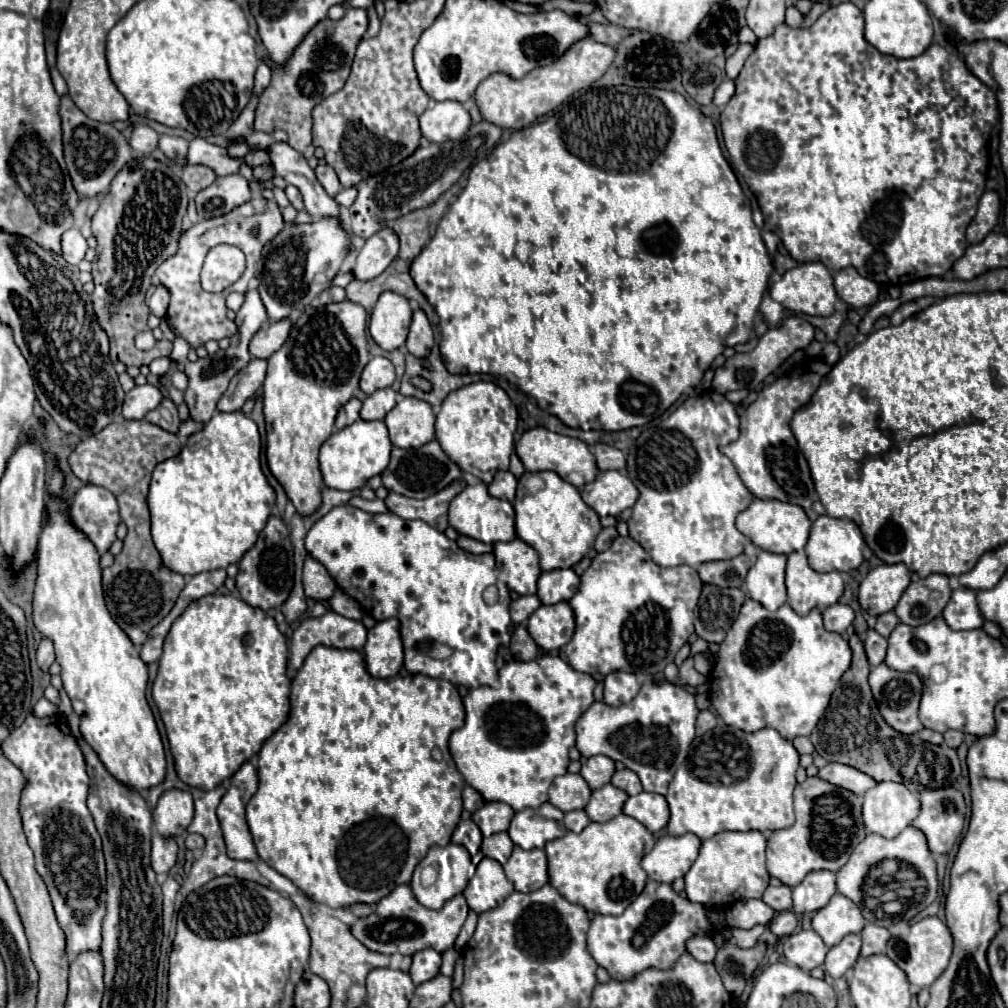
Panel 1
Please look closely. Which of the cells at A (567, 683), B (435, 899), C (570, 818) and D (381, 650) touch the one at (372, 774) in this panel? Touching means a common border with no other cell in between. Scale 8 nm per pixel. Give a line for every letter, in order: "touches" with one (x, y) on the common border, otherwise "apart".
A: touches (456, 765)
B: touches (424, 857)
C: apart
D: touches (373, 675)

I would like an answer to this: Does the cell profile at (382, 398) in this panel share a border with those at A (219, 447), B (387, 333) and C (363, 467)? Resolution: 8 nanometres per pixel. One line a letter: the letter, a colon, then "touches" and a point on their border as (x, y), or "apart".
A: apart
B: apart
C: touches (371, 419)

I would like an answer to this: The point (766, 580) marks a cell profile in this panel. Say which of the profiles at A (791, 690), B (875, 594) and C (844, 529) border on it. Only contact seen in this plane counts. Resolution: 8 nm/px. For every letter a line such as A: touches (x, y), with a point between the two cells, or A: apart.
A: touches (764, 606)
B: apart
C: apart

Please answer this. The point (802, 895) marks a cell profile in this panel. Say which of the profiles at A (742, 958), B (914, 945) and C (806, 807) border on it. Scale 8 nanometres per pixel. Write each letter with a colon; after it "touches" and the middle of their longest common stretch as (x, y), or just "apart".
A: apart
B: apart
C: touches (813, 871)

